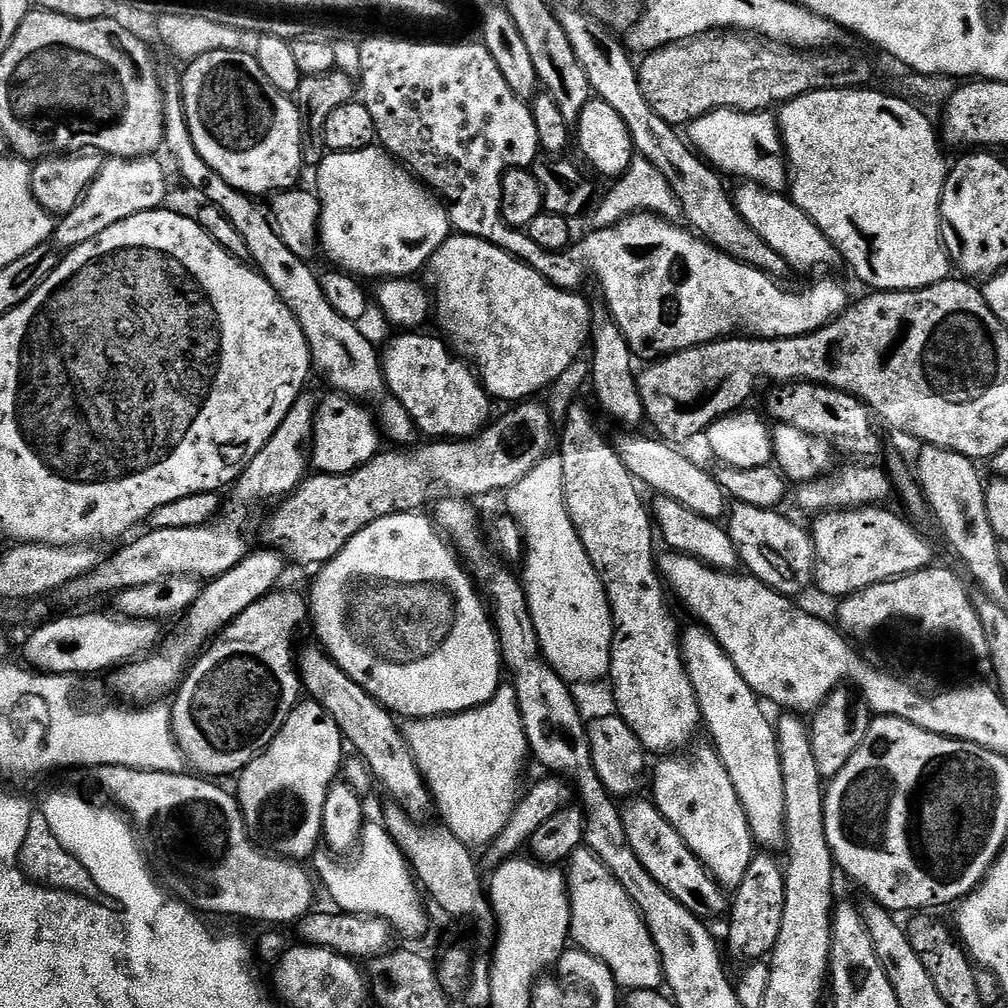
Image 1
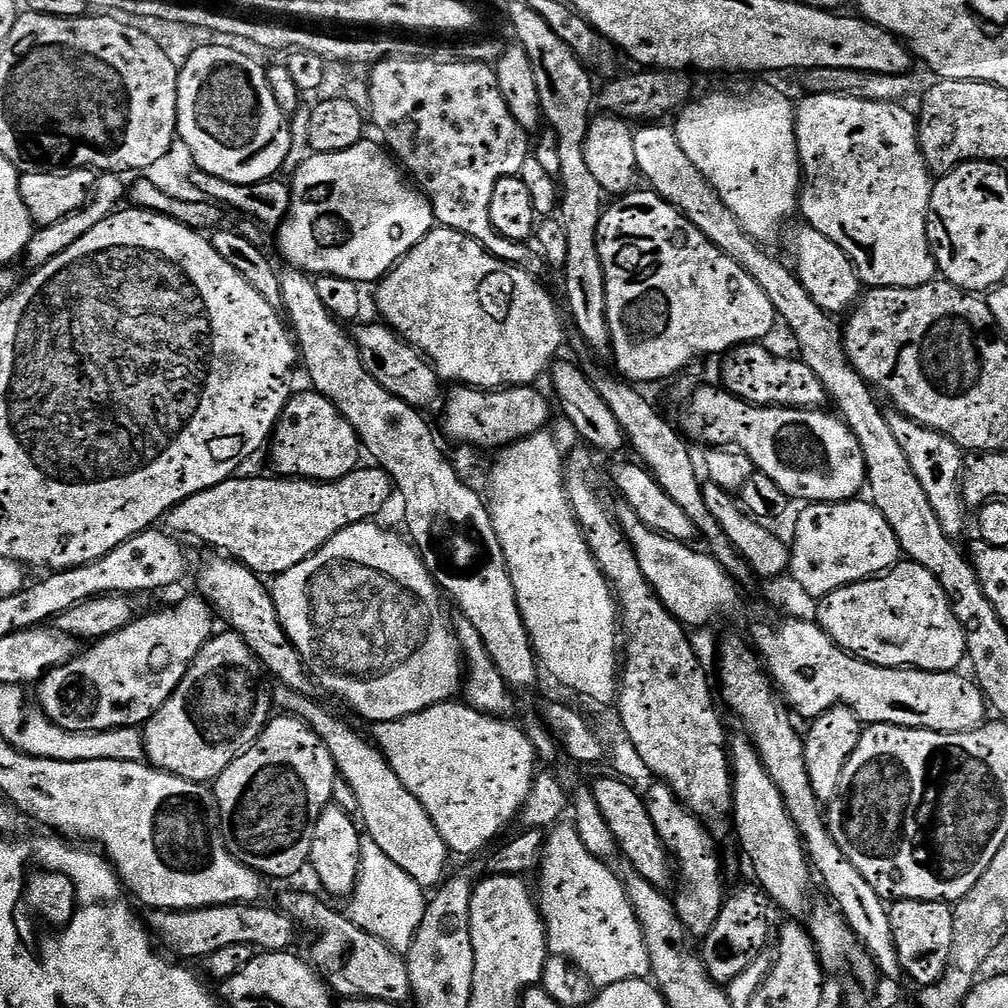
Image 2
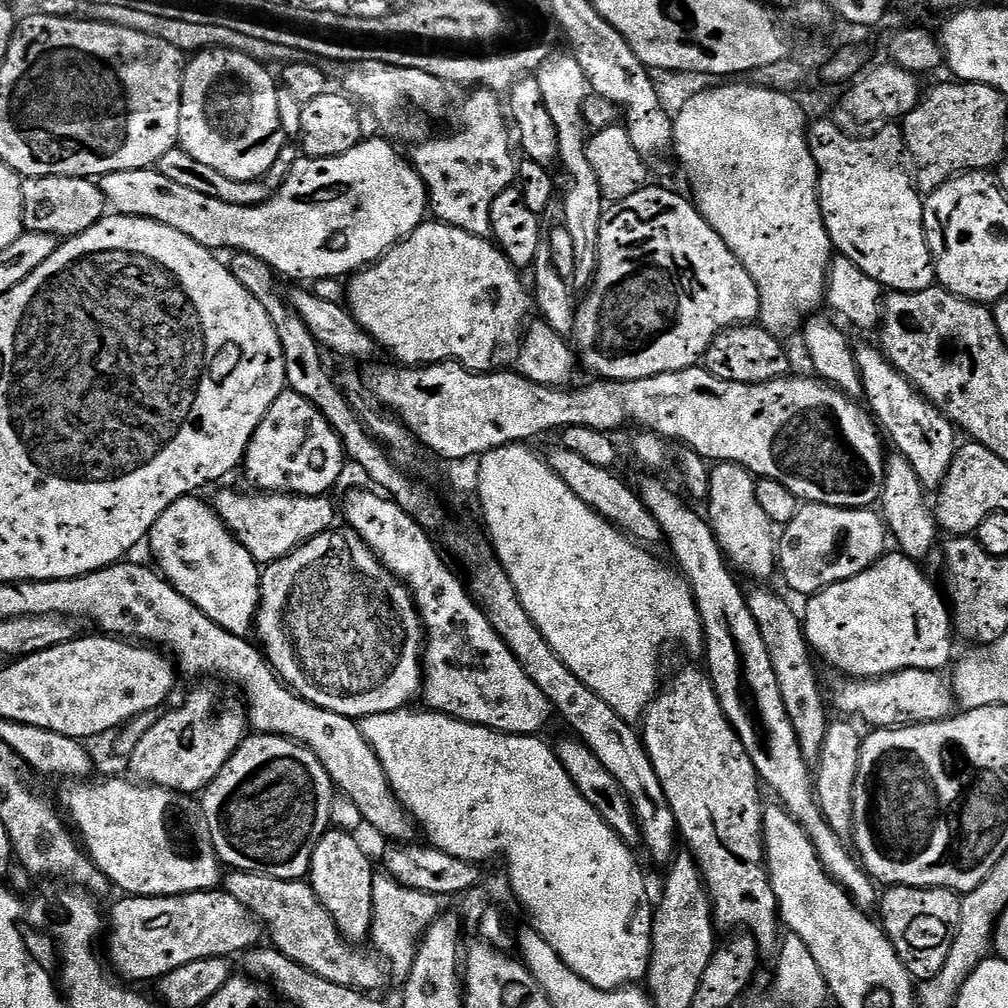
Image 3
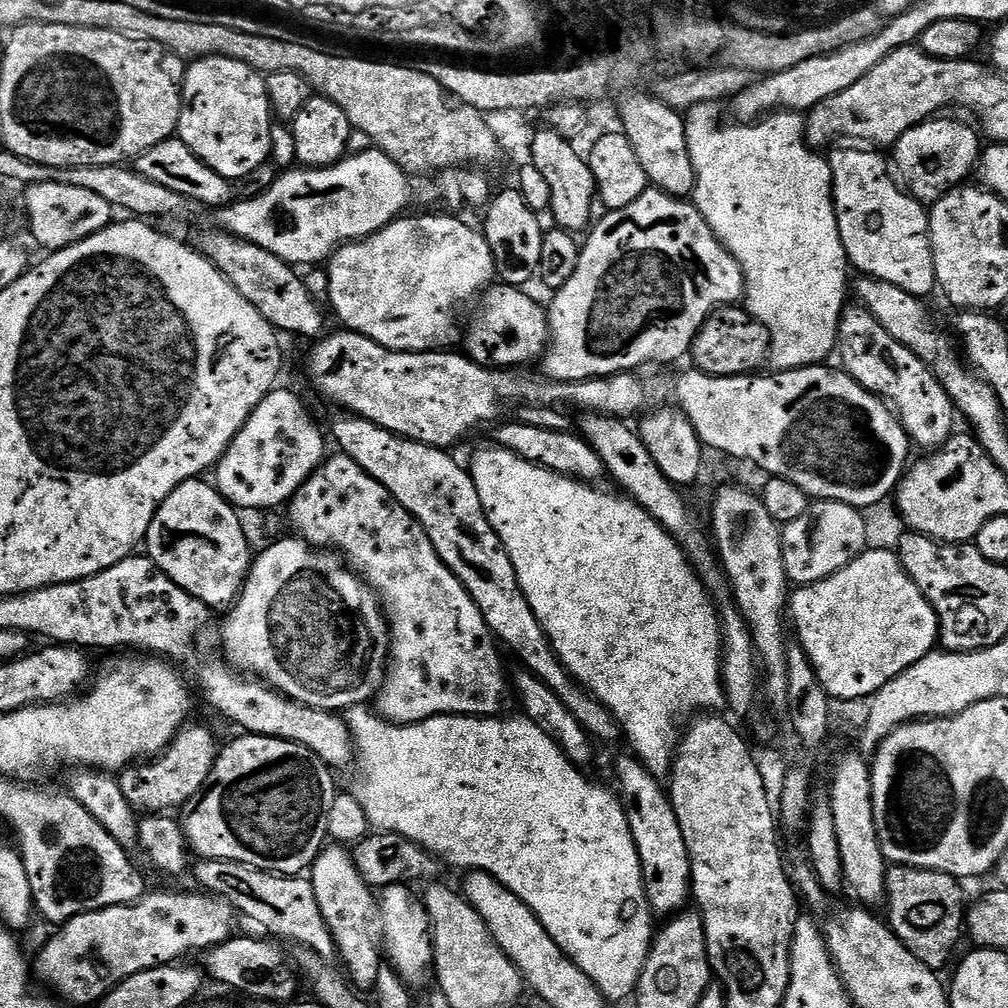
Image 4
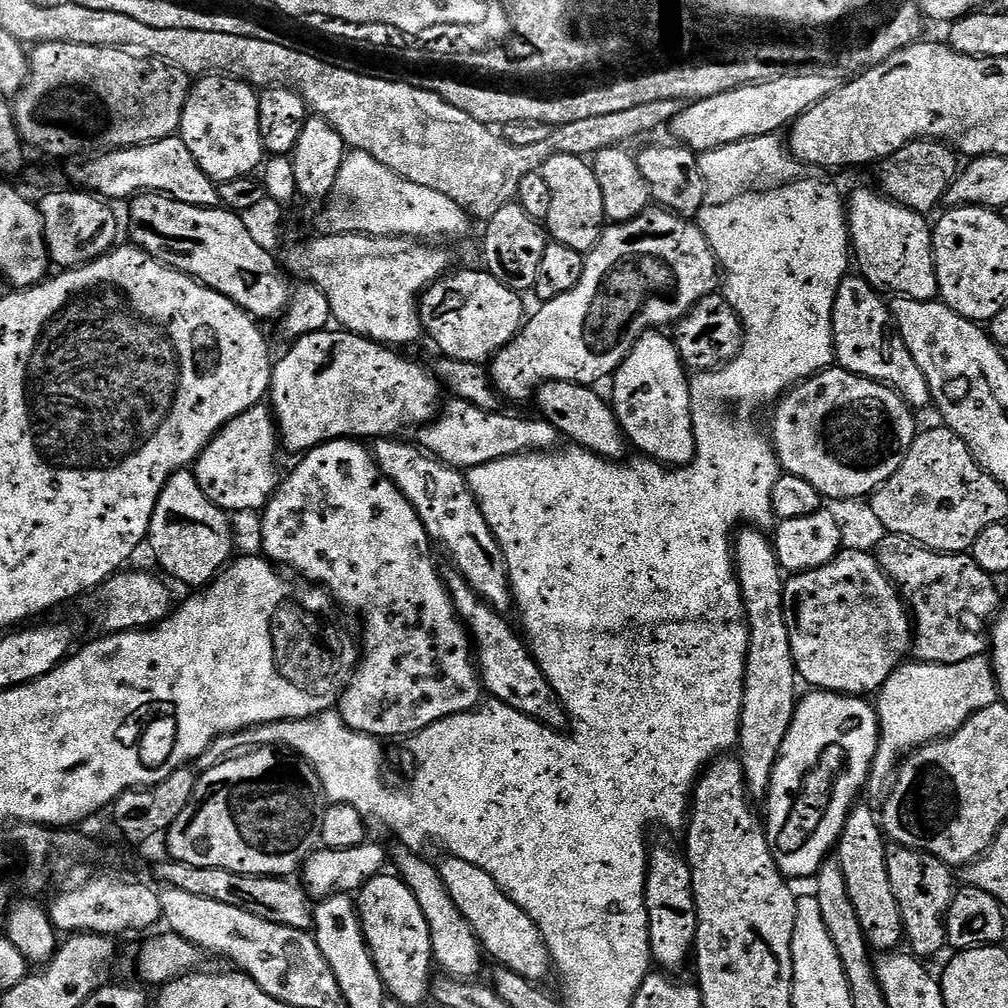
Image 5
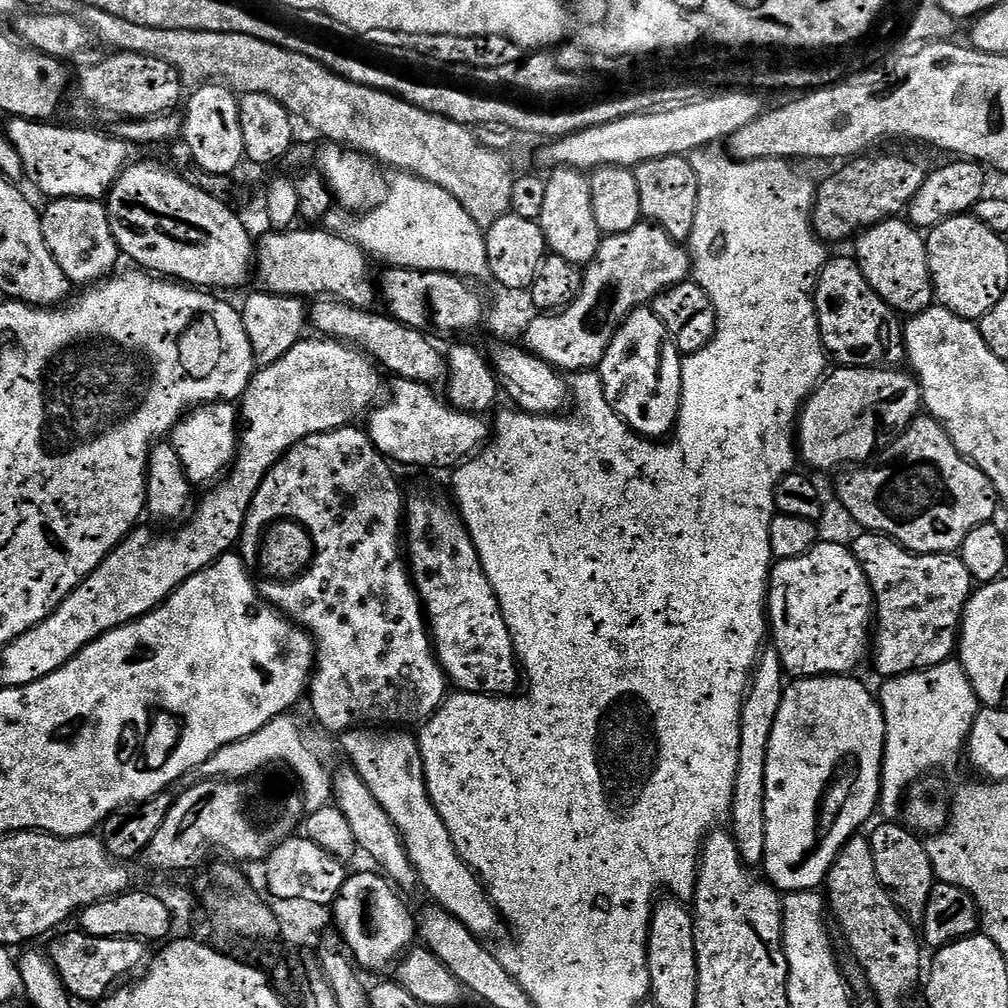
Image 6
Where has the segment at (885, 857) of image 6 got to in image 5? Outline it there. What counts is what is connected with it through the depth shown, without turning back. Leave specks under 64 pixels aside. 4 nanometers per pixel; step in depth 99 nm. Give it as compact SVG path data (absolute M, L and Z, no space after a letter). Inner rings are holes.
M892 846L887 849L886 870L890 874L890 886L898 902L900 917L904 923L904 940L917 957L932 956L945 951L944 919L952 901L953 869L925 852L913 848Z

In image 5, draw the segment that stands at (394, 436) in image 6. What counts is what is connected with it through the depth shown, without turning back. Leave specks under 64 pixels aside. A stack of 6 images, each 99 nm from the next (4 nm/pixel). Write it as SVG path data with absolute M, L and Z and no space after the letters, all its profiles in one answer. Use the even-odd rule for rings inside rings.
M452 398L442 412L443 408L423 429L425 432L421 434L419 443L437 460L443 460L457 470L477 468L480 464L489 464L507 456L540 454L557 447L556 428L543 418L527 420L524 416L507 416L504 410L484 412L470 401L459 398Z

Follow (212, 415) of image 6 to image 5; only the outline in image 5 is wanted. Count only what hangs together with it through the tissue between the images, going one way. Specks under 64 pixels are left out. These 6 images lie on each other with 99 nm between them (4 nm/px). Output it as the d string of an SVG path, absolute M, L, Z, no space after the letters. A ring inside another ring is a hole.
M261 402L234 418L202 450L194 471L201 490L229 514L263 509L275 494L281 473L276 473L278 424L267 403Z

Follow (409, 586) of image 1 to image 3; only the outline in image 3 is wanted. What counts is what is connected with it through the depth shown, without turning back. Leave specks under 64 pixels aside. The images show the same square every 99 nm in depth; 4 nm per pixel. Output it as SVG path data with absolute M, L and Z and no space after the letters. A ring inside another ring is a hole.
M341 527L341 532L329 530L315 536L310 542L306 542L301 548L276 560L273 564L263 569L260 578L260 609L256 611L255 635L260 635L259 643L262 651L268 657L269 664L276 671L277 676L296 692L306 702L314 706L322 706L326 710L334 710L334 714L363 718L370 714L386 714L398 712L409 707L412 699L417 699L422 688L422 649L426 643L426 633L423 624L420 623L420 613L416 611L416 602L412 593L408 591L408 585L398 579L384 563L368 549L368 544L358 533L351 528Z

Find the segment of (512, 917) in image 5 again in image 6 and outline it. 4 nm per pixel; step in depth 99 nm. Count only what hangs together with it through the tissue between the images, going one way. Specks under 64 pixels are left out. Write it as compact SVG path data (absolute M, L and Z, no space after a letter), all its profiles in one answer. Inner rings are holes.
M357 726L349 728L339 740L352 762L351 767L362 778L362 782L370 786L370 794L378 798L382 810L390 814L394 826L399 830L408 850L408 857L416 867L419 883L424 883L439 907L456 916L477 937L485 938L502 924L502 917L493 904L492 897L488 895L484 881L458 854L450 830L444 825L443 818L428 797L420 742L413 733L411 736L408 732L411 731Z

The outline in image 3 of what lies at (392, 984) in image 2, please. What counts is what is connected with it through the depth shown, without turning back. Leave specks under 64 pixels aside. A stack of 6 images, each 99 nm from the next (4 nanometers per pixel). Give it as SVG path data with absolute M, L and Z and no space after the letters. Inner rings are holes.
M232 870L223 877L222 888L234 898L238 898L238 902L242 902L242 906L246 906L256 915L257 920L266 929L267 935L268 932L272 935L271 943L279 952L286 954L286 958L298 962L298 966L306 966L306 970L318 974L318 978L326 978L326 982L338 982L338 986L357 988L359 992L369 994L380 990L376 988L382 987L384 980L386 984L385 965L371 951L363 952L363 947L353 946L345 940L343 934L339 932L338 926L335 925L334 918L327 912L326 906L315 896L310 883L304 880L283 880L257 872Z

